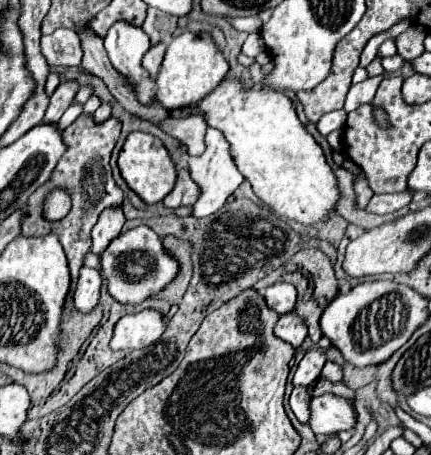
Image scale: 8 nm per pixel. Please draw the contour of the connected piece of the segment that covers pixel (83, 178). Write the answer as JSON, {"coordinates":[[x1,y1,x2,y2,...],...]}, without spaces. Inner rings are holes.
{"coordinates":[[79,116,63,134,63,142,67,146,67,150,63,152,59,164,55,166,51,178,37,188,29,200,25,202,25,206,21,206,23,212,23,220,21,220,21,234,25,236,43,236,43,234,57,234,59,242,67,254,67,262,69,262,69,272,71,272,71,288,69,294,65,298,65,306,63,306,63,318,69,314,71,304,73,304,73,292,77,286,77,278,79,278,79,270,85,262,85,254,91,248,91,228,95,226,99,214,105,208,121,208,123,206,123,192,121,188,117,188,117,184,113,182,111,176,111,166,109,166,109,158,111,152,117,144,121,132,121,122,115,118,109,118,105,124,95,126,91,116],[53,188,65,188,69,190,71,198,73,198,73,208,69,210,69,214,65,218,61,218,59,222,47,222,41,216,41,200,45,198,45,194]]}

